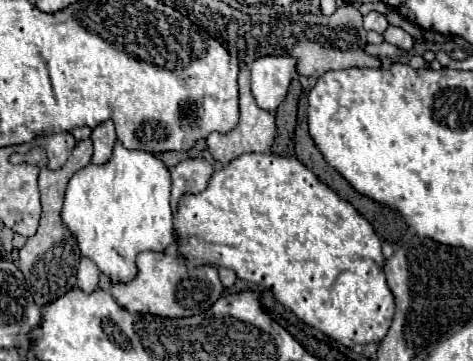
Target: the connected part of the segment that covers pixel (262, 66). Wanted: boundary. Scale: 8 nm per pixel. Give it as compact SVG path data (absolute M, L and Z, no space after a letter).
M265 56L251 64L251 90L255 102L275 114L285 100L291 78L295 76L295 60L291 56Z

